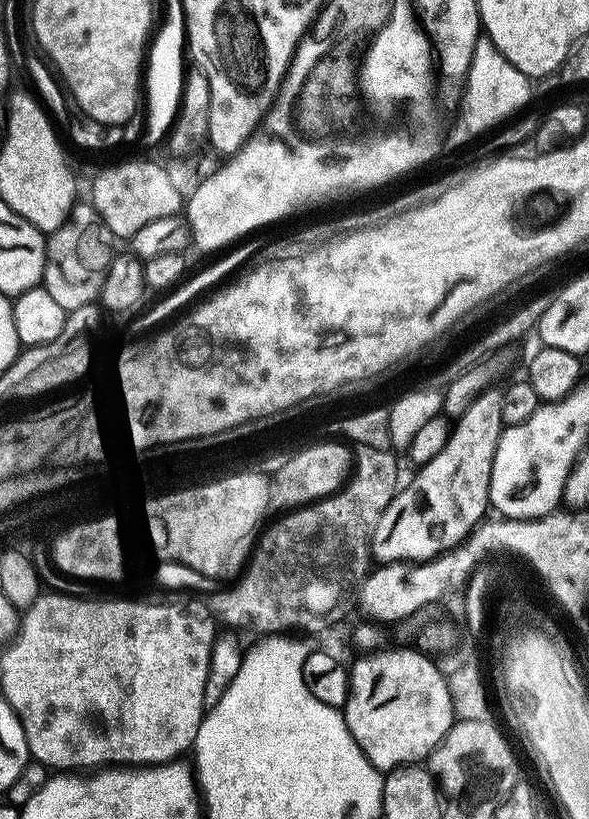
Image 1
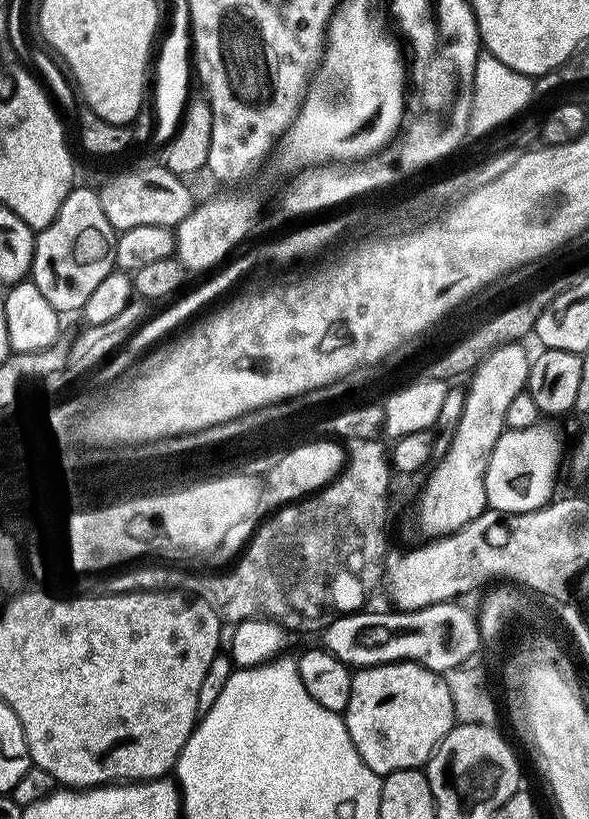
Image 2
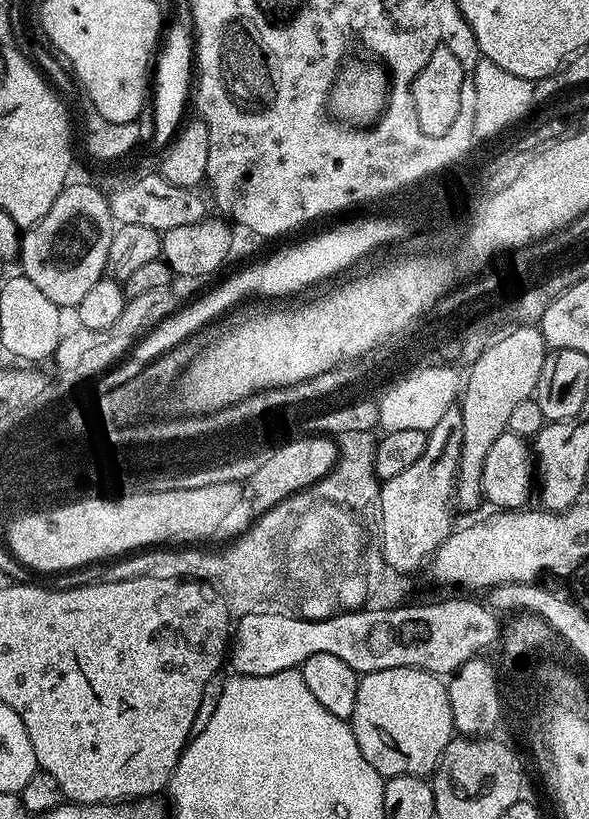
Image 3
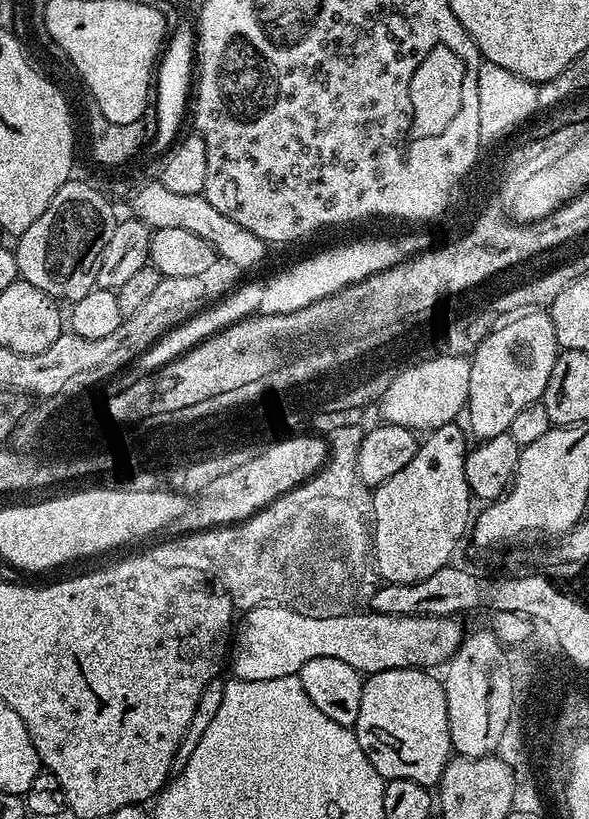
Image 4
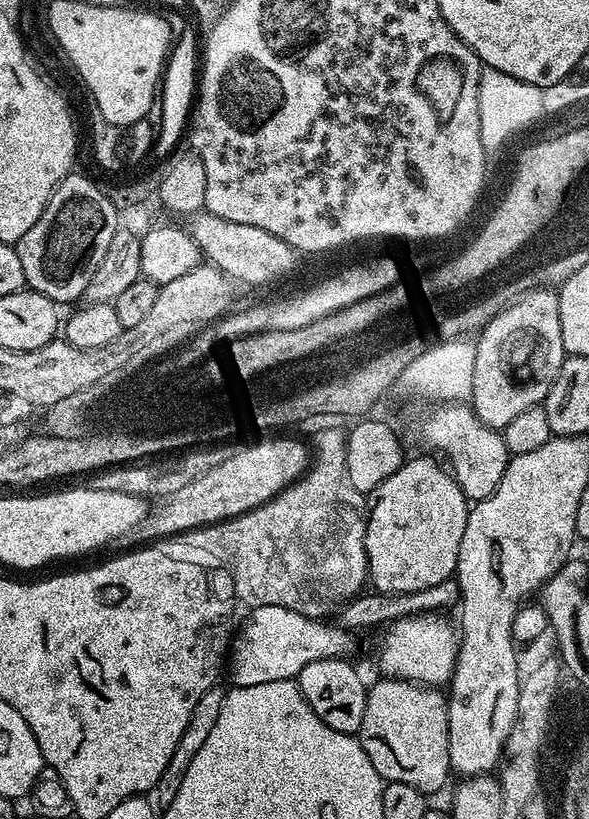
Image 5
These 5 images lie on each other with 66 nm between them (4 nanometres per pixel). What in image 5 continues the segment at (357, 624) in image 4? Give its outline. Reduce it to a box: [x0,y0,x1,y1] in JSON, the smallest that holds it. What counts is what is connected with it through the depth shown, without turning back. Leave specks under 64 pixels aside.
[228,606,353,687]

